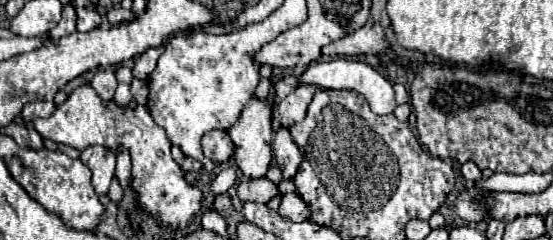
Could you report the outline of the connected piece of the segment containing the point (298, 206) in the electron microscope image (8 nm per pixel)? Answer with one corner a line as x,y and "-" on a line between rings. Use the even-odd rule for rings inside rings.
288,193
288,195
282,195
278,213
282,217
288,217
290,221
302,223
302,221
310,219
310,205
298,193

